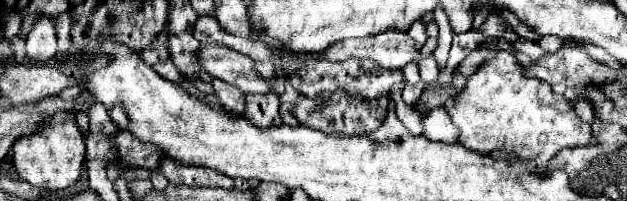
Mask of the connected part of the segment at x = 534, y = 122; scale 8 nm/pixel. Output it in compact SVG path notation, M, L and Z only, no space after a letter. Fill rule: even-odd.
M496 51L494 57L478 67L476 73L470 75L466 89L456 97L452 105L446 107L448 115L452 117L454 125L462 131L460 133L460 143L466 145L468 149L480 151L484 155L496 153L496 151L508 151L514 153L520 161L532 163L538 167L540 175L546 173L548 161L564 147L578 147L578 145L588 145L594 143L592 129L586 121L582 121L570 101L564 95L556 95L548 83L542 79L532 79L522 75L522 65L518 59L512 55L512 51Z

